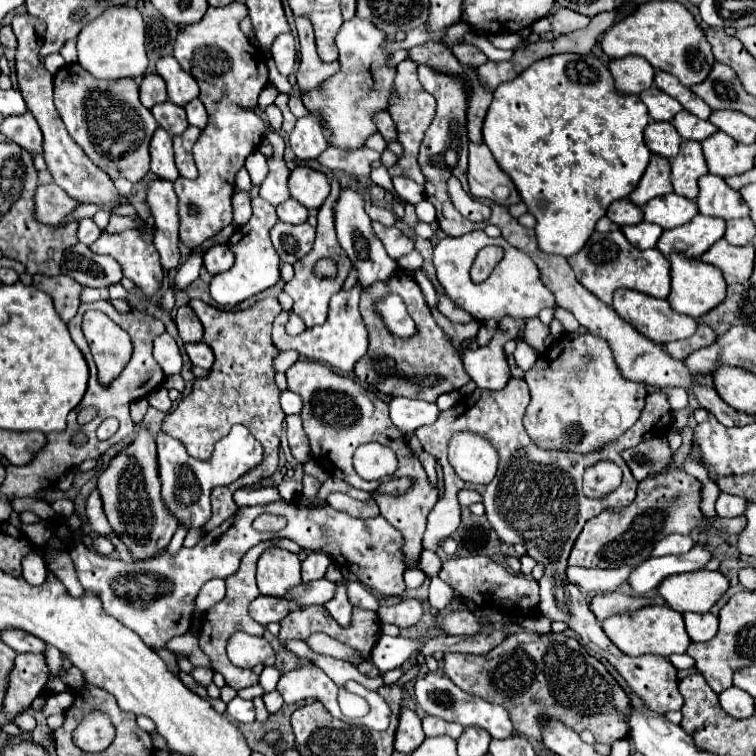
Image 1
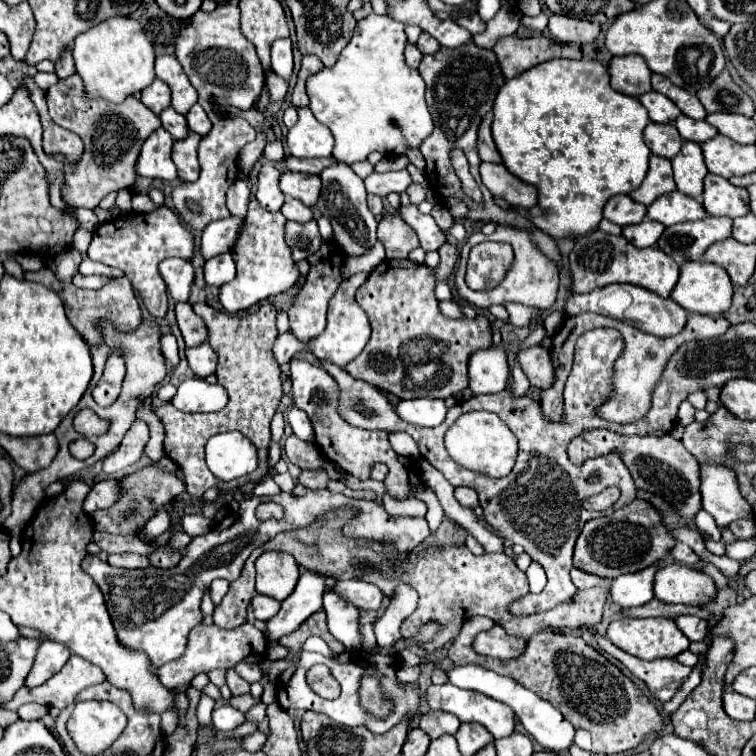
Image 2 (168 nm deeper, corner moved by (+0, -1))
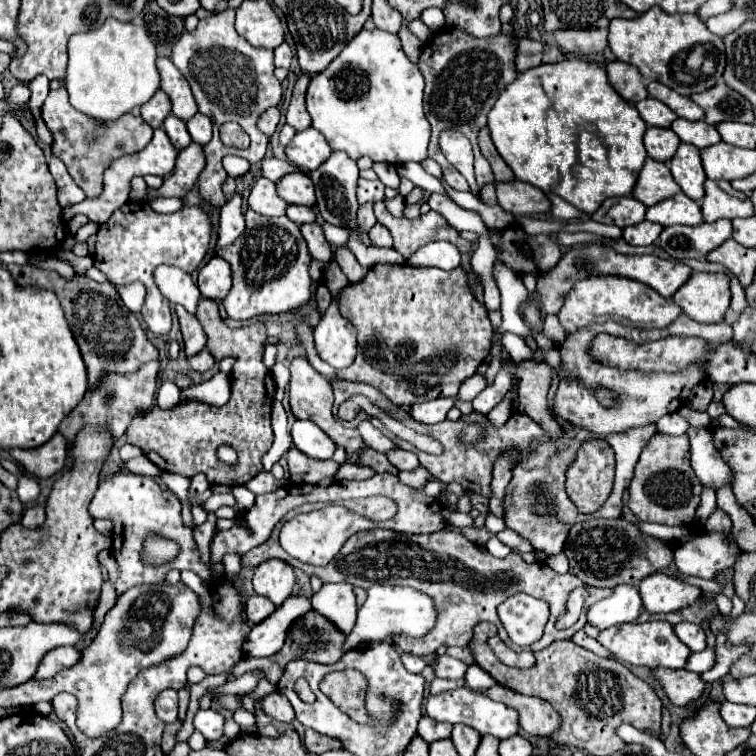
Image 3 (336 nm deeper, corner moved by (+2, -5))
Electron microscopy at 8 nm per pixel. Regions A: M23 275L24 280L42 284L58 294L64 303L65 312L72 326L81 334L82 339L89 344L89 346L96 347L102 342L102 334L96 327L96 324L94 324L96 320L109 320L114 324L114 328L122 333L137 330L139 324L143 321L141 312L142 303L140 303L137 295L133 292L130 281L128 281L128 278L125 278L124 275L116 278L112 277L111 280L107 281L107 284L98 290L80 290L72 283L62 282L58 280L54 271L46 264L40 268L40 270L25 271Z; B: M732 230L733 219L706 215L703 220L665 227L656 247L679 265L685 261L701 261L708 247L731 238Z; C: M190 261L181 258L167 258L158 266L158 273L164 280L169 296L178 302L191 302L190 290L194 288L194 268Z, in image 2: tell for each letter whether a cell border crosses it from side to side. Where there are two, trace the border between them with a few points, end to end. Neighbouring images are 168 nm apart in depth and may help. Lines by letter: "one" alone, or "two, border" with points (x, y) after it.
A: one
B: one
C: one

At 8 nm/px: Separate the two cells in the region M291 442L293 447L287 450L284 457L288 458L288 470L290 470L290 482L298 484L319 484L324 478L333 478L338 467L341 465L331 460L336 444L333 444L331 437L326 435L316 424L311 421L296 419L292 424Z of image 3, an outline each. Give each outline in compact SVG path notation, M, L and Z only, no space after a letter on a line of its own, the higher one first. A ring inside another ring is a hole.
M296 419L290 433L293 447L310 458L329 460L336 450L336 444L333 444L331 437L311 421Z
M291 447L284 457L288 458L290 482L298 484L319 484L324 478L333 478L341 465L334 460L318 460L310 458L300 452L298 448Z

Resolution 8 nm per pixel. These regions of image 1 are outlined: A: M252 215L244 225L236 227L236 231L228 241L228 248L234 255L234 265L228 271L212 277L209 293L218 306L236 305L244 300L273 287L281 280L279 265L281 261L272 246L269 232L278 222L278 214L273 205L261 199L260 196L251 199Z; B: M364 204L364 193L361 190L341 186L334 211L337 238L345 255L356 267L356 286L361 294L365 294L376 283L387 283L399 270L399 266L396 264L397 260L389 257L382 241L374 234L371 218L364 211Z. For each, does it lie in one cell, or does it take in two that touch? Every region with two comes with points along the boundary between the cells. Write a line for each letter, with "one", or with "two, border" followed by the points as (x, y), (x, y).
A: one
B: one

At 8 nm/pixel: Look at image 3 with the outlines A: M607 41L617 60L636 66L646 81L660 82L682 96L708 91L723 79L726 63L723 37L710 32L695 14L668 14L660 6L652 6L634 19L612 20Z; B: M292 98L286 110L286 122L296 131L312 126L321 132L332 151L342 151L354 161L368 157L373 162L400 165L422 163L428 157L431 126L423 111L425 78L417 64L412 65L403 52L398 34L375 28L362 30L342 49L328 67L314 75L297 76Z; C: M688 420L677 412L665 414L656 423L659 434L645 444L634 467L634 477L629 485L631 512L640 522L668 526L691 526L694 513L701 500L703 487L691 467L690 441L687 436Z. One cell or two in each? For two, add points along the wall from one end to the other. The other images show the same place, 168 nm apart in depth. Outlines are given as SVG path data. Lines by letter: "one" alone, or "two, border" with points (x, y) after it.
A: one
B: two, border (312, 75), (304, 96), (304, 105), (310, 116), (311, 125)
C: two, border (659, 433), (664, 432), (669, 435), (686, 433)

